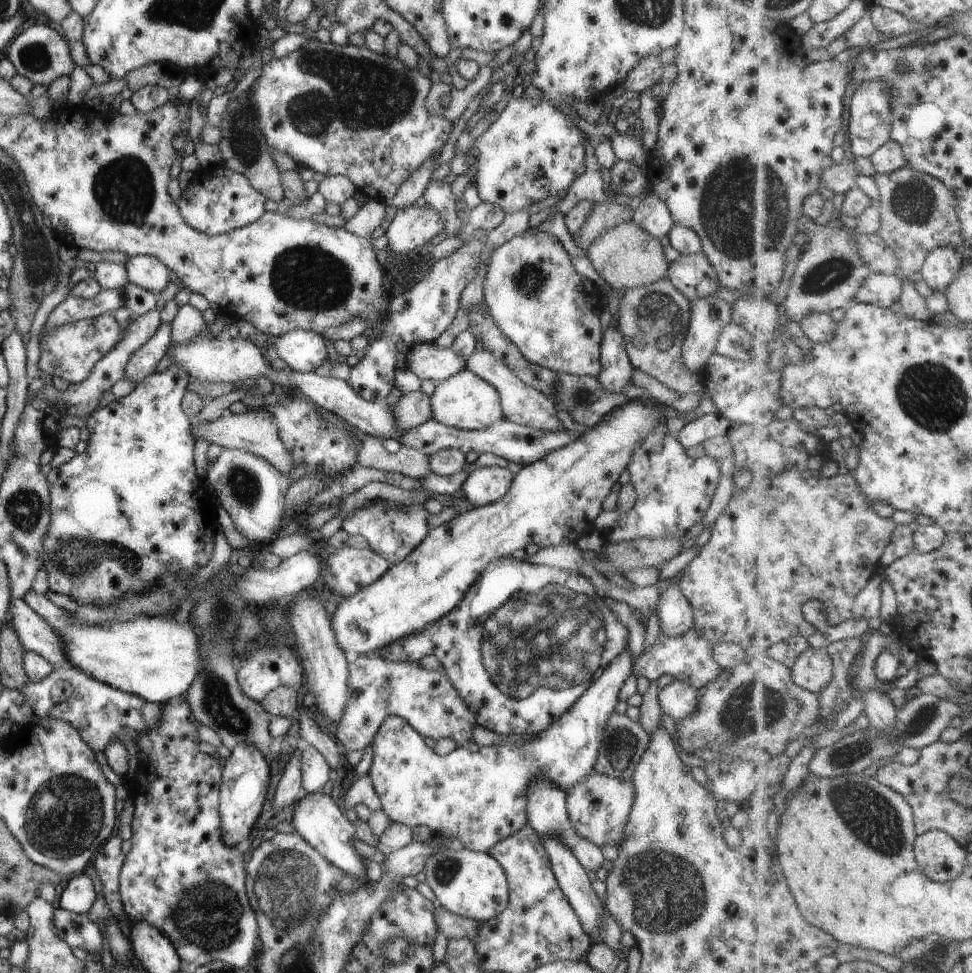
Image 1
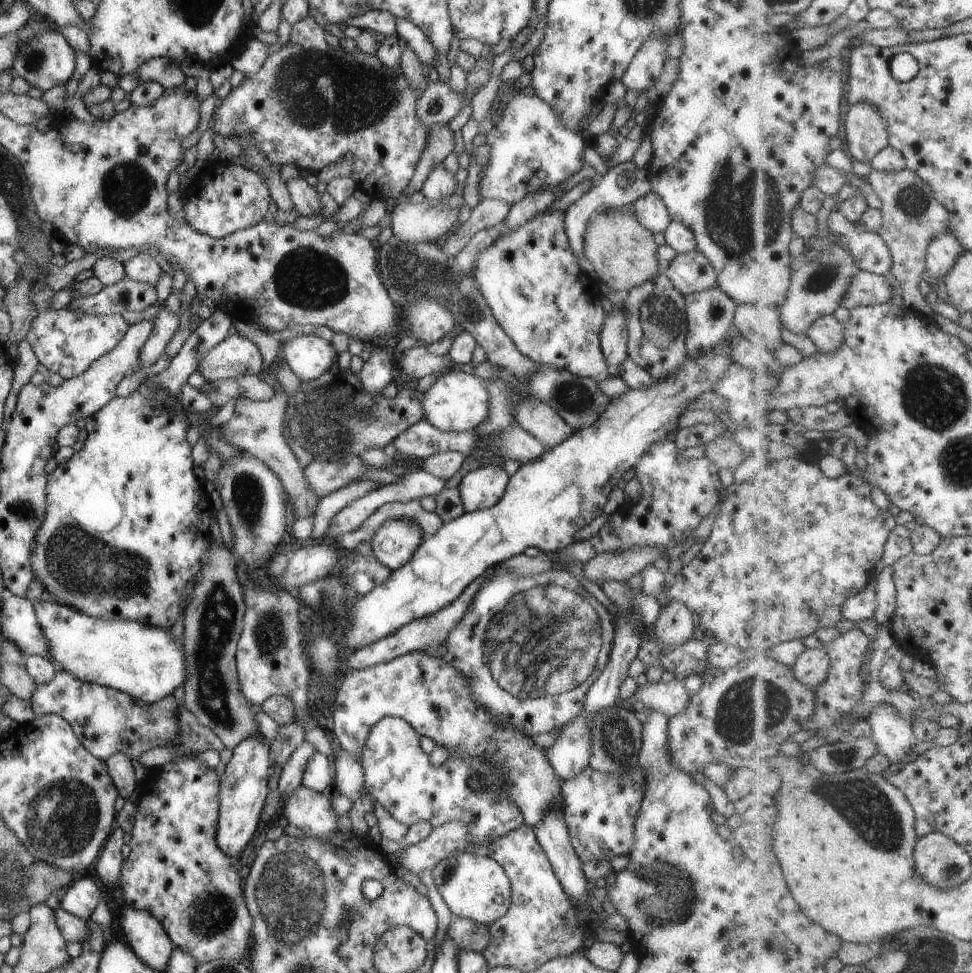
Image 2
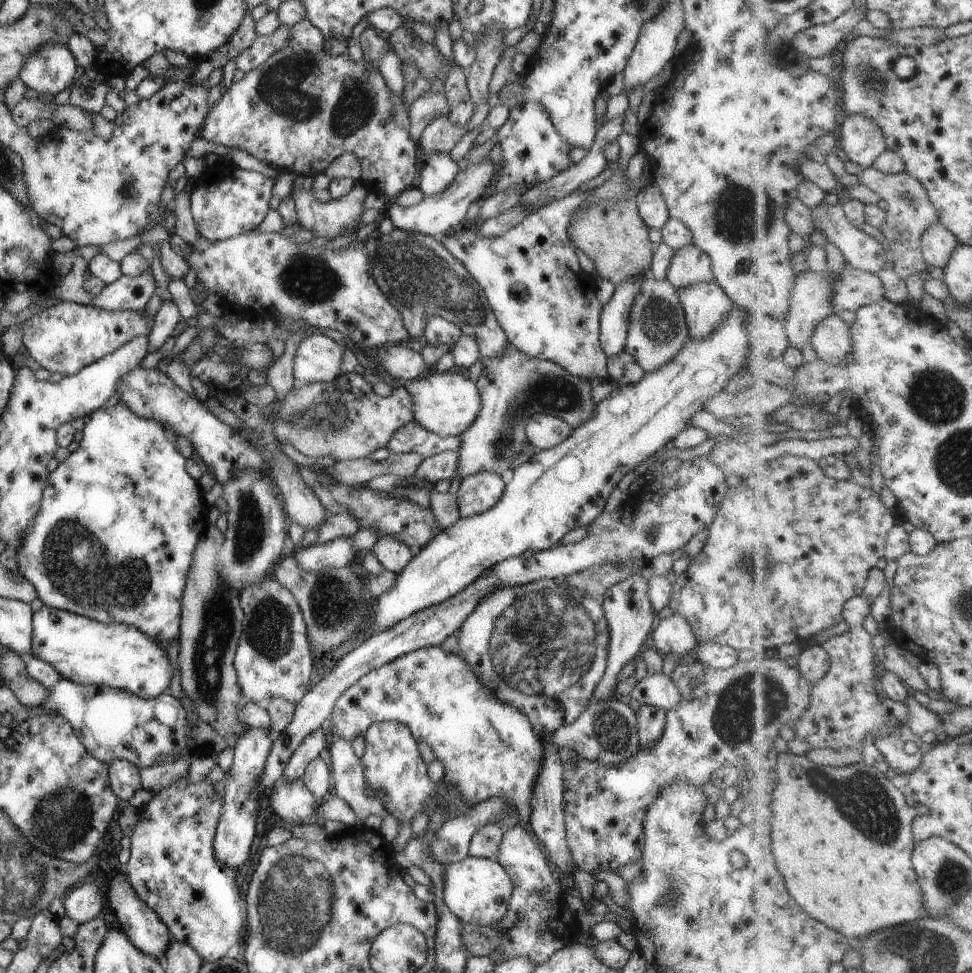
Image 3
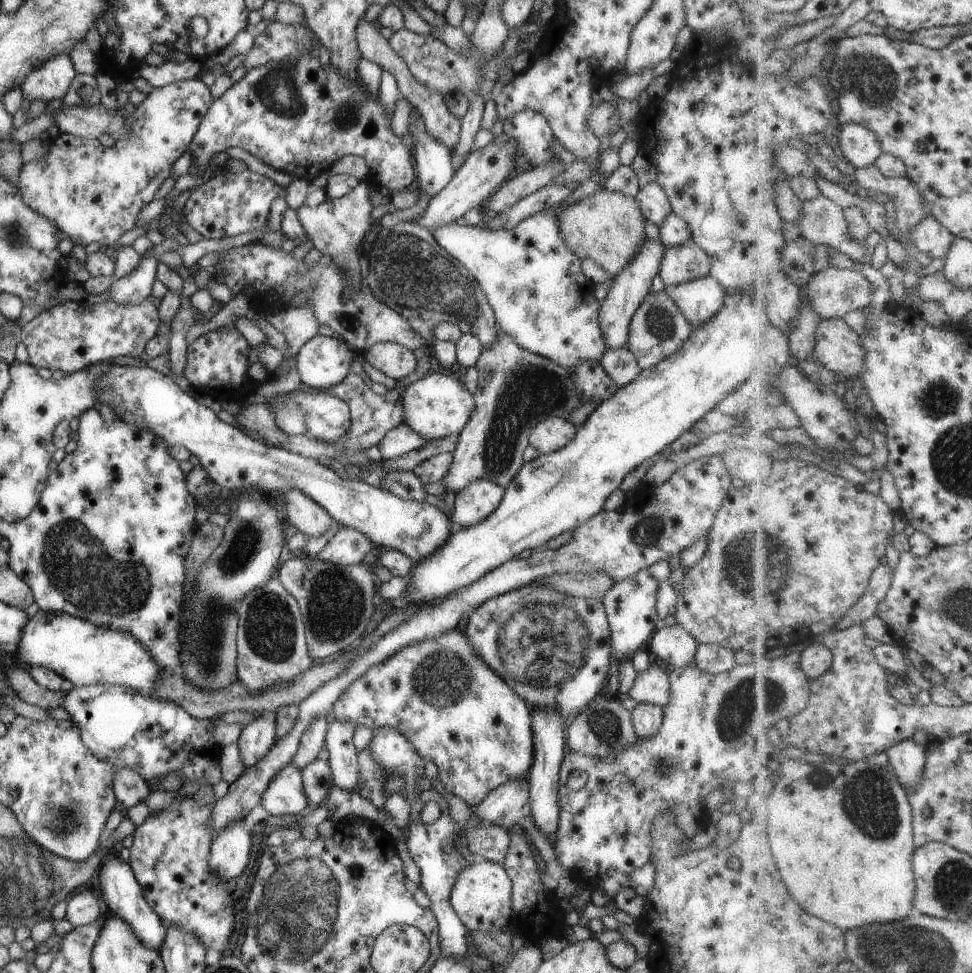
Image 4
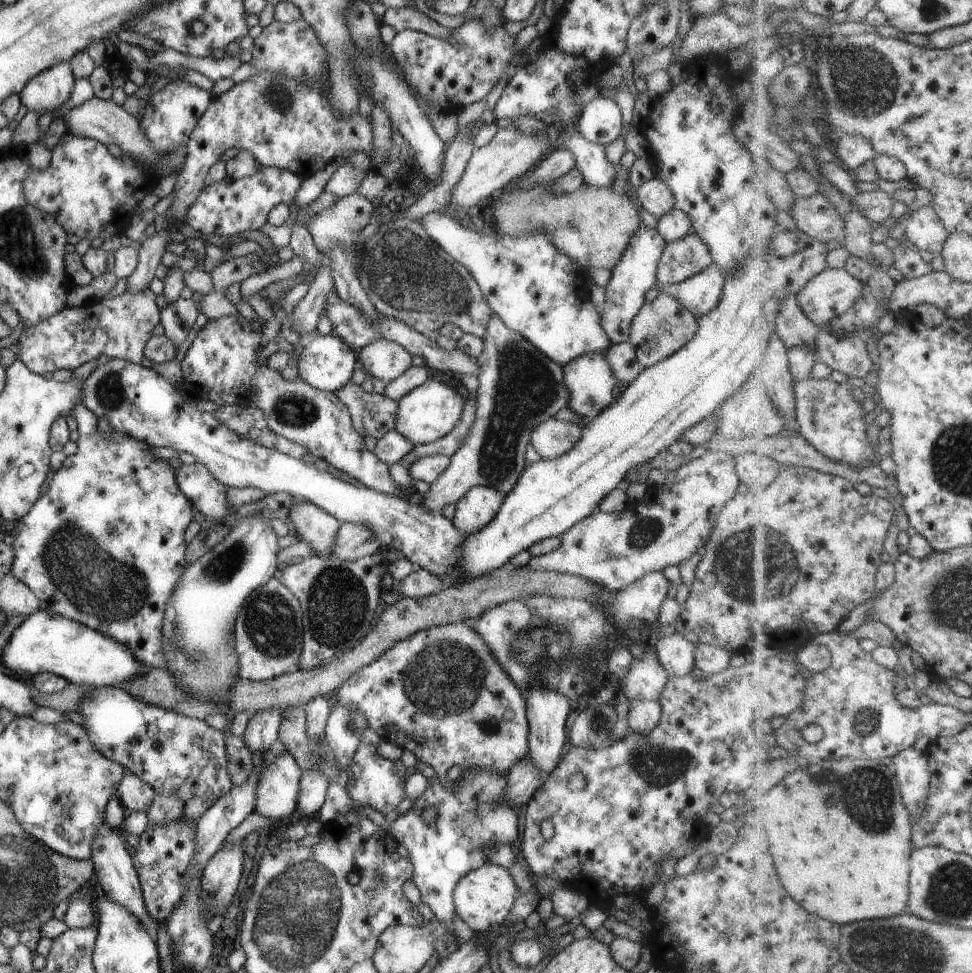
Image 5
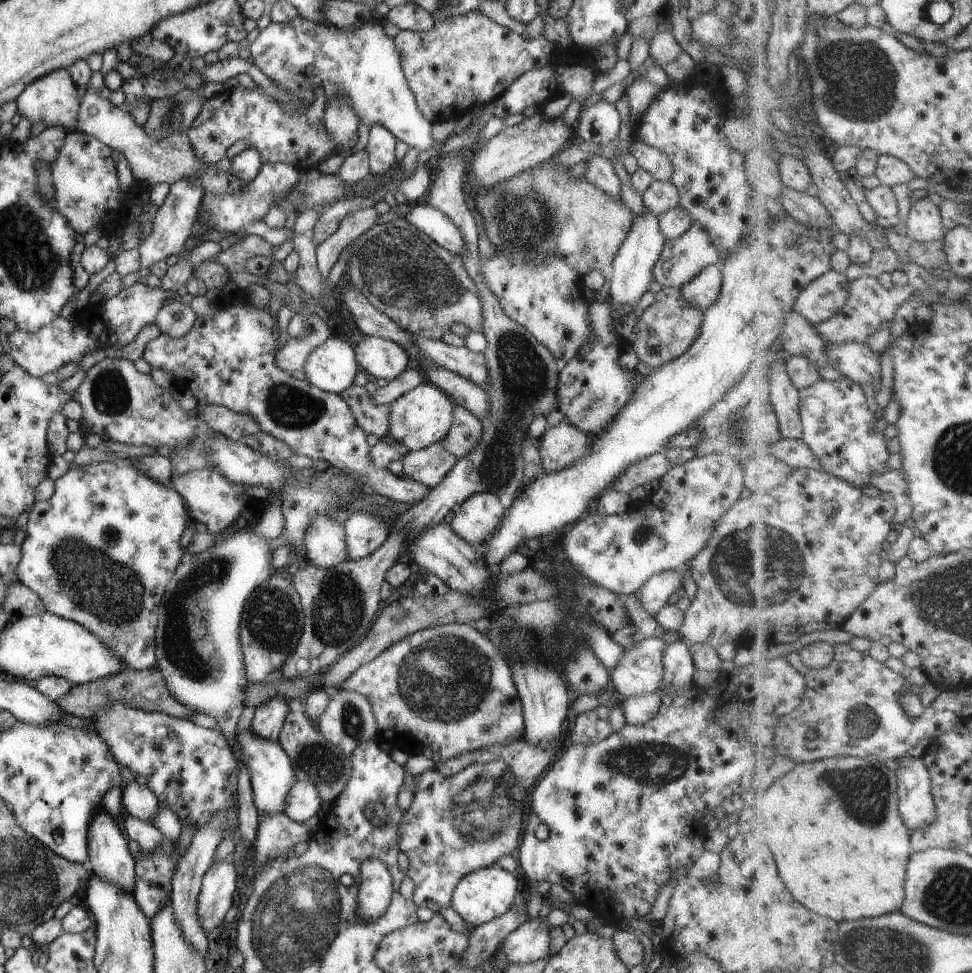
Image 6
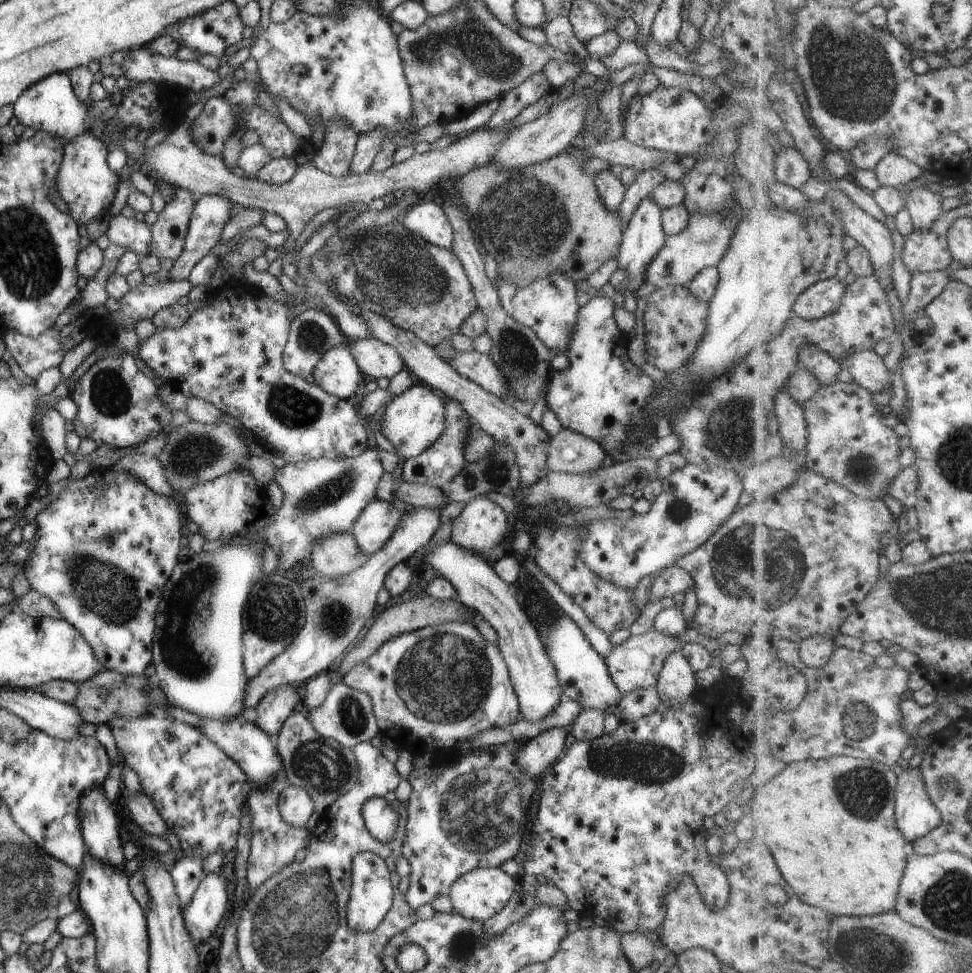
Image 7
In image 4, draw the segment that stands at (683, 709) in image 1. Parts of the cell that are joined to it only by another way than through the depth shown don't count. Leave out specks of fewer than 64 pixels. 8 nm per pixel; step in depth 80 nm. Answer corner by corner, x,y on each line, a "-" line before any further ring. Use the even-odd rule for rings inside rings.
652,661
647,668
636,672
626,695
637,703
651,703
662,708
670,695
668,673
662,669
660,662

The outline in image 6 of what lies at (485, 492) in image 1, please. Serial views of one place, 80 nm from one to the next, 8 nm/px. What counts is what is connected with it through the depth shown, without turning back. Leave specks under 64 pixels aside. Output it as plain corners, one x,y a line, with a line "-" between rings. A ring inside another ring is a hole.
473,493
454,508
452,521
448,525
461,540
481,552
486,538
504,516
505,510
496,495

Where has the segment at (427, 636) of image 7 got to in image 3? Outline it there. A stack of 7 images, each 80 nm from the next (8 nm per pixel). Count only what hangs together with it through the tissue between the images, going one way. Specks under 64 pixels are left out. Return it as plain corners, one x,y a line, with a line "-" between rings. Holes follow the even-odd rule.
440,645
426,646
406,652
389,662
370,670
367,674
361,676
361,678
358,678
353,684
351,684
351,686
348,686
341,693
341,696
335,700
327,728
328,730
335,732
335,734
339,735
342,739
350,740
351,742
354,736
357,736
357,734
363,734
364,730
370,724
385,720
404,724
410,730
412,737
417,742
425,742
425,744
431,748
434,758
439,760
443,767
442,778
444,779
444,782
456,787
462,798
470,806
473,806
486,798
507,797
508,799
511,799
514,804
519,822
527,824
528,816
530,815
530,792
533,788
533,783
535,782
535,777
537,776
537,772
539,772
539,767
541,766
543,758
542,744
533,732
532,724
529,722
526,714
521,709
512,707
510,704
497,700
497,697
480,681
480,678
473,672
473,669
459,655
453,654
453,652
443,651

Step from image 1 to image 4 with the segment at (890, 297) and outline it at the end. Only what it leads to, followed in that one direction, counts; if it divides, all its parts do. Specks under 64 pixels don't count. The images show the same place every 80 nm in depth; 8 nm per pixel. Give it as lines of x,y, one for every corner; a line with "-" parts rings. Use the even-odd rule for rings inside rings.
829,267
813,275
810,283
802,289
808,303
820,314
820,322
829,319
841,319
853,310
867,309
871,304
871,282
858,271

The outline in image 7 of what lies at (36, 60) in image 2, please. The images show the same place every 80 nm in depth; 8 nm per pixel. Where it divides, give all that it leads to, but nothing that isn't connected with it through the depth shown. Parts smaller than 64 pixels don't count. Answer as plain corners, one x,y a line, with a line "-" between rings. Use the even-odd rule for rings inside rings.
66,72
51,73
28,86
13,102
13,116
23,126
46,132
62,146
87,130
86,108
75,96

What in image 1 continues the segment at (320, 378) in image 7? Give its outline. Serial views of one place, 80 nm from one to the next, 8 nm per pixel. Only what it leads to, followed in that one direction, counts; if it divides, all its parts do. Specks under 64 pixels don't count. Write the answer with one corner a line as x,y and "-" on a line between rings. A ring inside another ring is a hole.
293,329
271,340
276,355
291,371
313,373
327,356
322,336
315,331

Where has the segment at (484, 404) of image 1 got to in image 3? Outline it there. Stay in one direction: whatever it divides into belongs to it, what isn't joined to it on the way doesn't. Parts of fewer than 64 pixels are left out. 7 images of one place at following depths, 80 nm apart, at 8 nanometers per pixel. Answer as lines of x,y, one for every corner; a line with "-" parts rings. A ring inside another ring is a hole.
379,369
378,376
380,377
379,381
387,383
393,389
395,387
403,387
409,393
412,400
413,422
417,423
419,427
424,428
426,431
432,432
440,437
455,436
463,432
463,430
473,422
480,407
479,391
475,384
469,379
457,374
454,369
442,373
436,373
436,371
432,369
424,376
419,376
416,379
408,381
393,379
389,373
383,372
381,369

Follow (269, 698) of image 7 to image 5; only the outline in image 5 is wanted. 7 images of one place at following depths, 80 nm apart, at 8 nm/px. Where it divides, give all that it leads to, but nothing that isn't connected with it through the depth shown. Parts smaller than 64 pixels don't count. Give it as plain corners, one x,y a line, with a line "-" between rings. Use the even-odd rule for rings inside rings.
270,708
250,714
241,738
251,755
259,756
278,738
281,713
279,709

